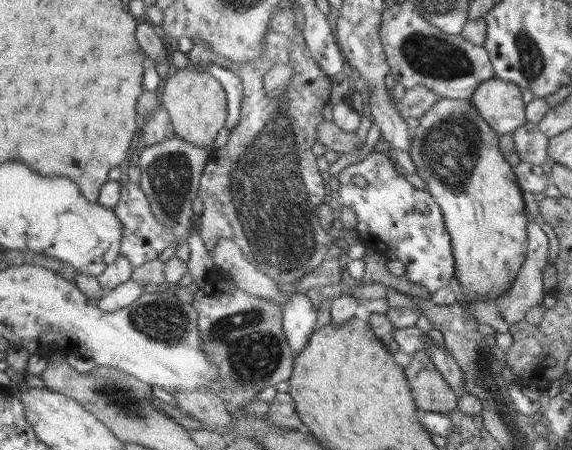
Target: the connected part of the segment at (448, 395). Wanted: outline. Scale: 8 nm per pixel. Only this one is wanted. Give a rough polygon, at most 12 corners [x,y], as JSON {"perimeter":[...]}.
{"perimeter":[[425,351],[404,372],[418,409],[446,415],[457,393]]}

